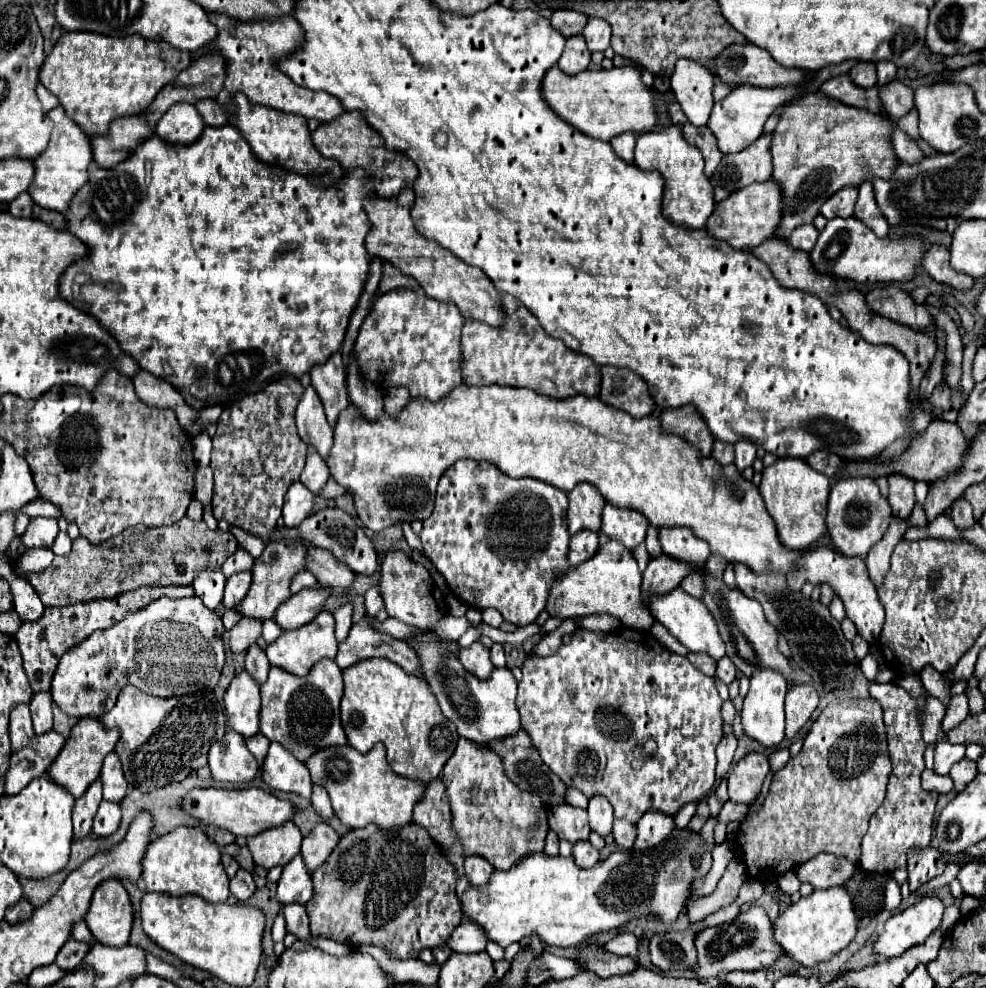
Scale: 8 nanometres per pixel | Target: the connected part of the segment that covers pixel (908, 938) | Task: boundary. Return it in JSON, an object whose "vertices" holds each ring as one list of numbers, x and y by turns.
{"vertices":[[935,896,921,898,913,906,893,914,887,920,883,934,873,944,873,954,879,954,883,958,903,954,911,946,925,942,927,936,939,928,941,918,943,902]]}

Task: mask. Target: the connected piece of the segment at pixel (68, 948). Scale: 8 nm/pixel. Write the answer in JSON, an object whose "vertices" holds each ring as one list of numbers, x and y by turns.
{"vertices":[[69,938,69,940,63,944,63,948,59,950,55,964,61,966,63,970,75,970,77,964,83,960,83,956,85,956,87,952,89,952,89,944,77,942,77,940]]}

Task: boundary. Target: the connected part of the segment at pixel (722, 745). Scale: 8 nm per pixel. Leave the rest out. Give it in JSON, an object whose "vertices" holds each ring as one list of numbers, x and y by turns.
{"vertices":[[725,734,717,746,717,776,719,778,727,776,733,762,735,748,737,748,737,738,733,734]]}

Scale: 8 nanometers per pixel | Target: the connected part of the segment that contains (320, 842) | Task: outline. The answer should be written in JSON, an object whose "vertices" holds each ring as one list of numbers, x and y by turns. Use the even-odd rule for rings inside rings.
{"vertices":[[321,822,317,824,307,838,303,838,303,846,301,846,301,854,305,858,305,864,309,866,309,872,313,872,317,866,321,866,329,854,337,848,341,834,337,834,329,824]]}

